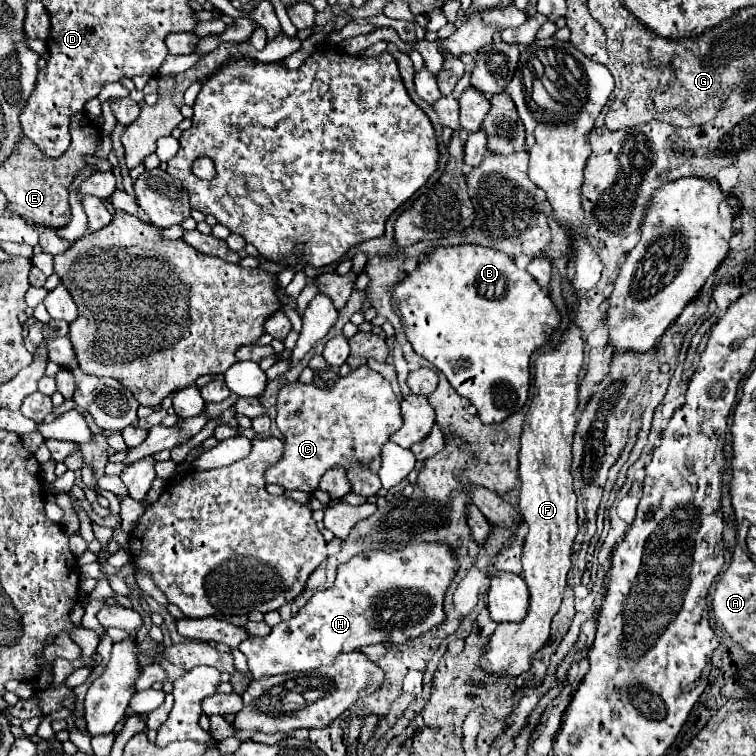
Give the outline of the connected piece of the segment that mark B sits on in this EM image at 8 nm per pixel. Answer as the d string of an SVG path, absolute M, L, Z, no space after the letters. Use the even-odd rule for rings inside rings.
M480 245L436 247L428 261L394 287L392 301L412 349L446 375L456 393L478 409L486 425L502 423L524 407L530 389L530 357L560 325L558 309L532 275L518 269L508 255Z

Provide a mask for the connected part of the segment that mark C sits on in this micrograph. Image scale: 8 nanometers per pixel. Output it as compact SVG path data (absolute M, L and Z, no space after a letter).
M362 365L358 371L350 371L346 377L340 377L330 389L318 389L316 385L302 385L300 381L284 385L278 393L278 415L276 425L284 437L284 455L282 459L266 471L268 483L278 483L286 489L300 489L314 493L318 489L320 477L334 465L342 465L348 471L351 490L364 497L372 497L382 488L380 479L368 469L368 461L380 455L382 445L402 427L400 401L396 399L390 383L368 365Z

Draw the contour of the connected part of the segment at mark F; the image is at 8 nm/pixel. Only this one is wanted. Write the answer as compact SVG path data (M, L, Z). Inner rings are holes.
M576 325L564 333L562 343L536 359L534 399L526 413L520 449L520 513L528 525L528 537L522 549L524 581L530 591L530 609L522 623L500 623L490 637L480 669L496 677L518 677L532 667L536 651L544 647L550 637L552 617L560 609L566 575L570 569L572 543L578 531L576 523L576 493L572 489L572 437L576 431L576 395L578 371L582 369L582 337Z

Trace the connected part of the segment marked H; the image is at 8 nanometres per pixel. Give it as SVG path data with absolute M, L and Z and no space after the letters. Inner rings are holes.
M404 543L388 545L382 549L366 551L364 555L352 557L348 563L338 567L336 581L330 589L316 593L290 621L282 621L272 627L268 637L250 637L240 643L240 651L248 657L248 667L254 679L264 675L312 671L322 665L332 665L336 655L350 653L366 645L378 643L406 643L426 631L436 629L444 623L444 595L456 573L456 555L444 547L444 543Z

